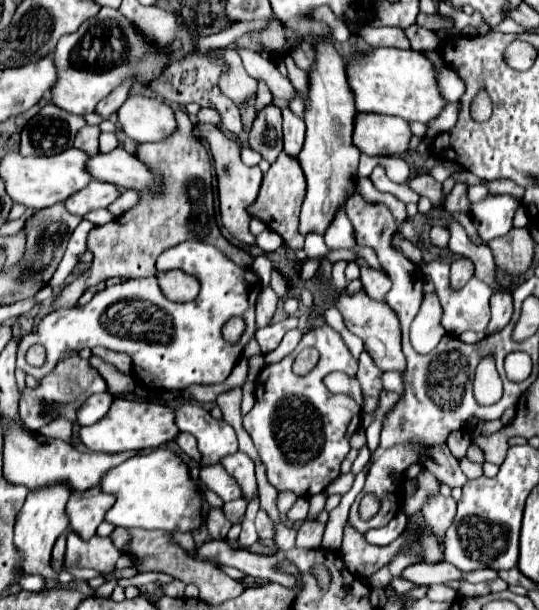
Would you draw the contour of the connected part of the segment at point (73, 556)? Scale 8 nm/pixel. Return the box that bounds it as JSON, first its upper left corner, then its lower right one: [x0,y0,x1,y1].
[67,531,121,573]

